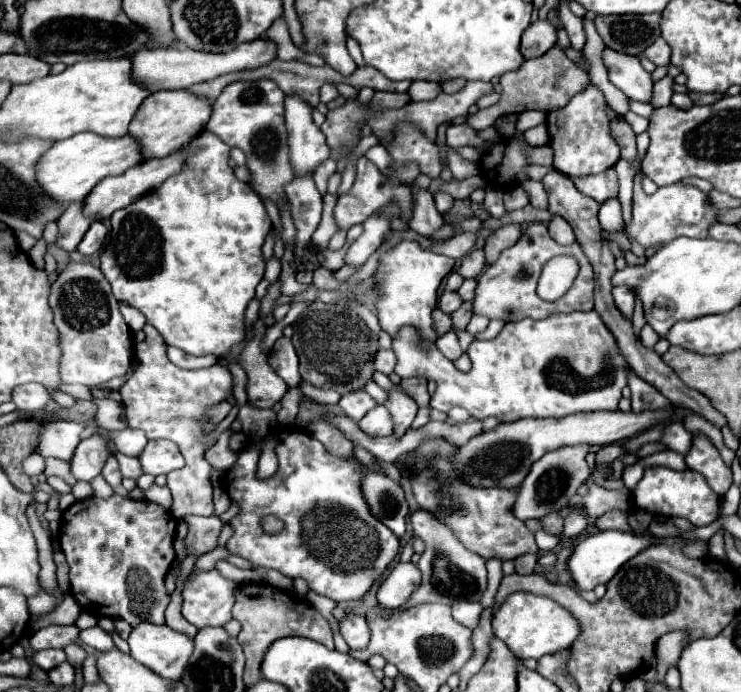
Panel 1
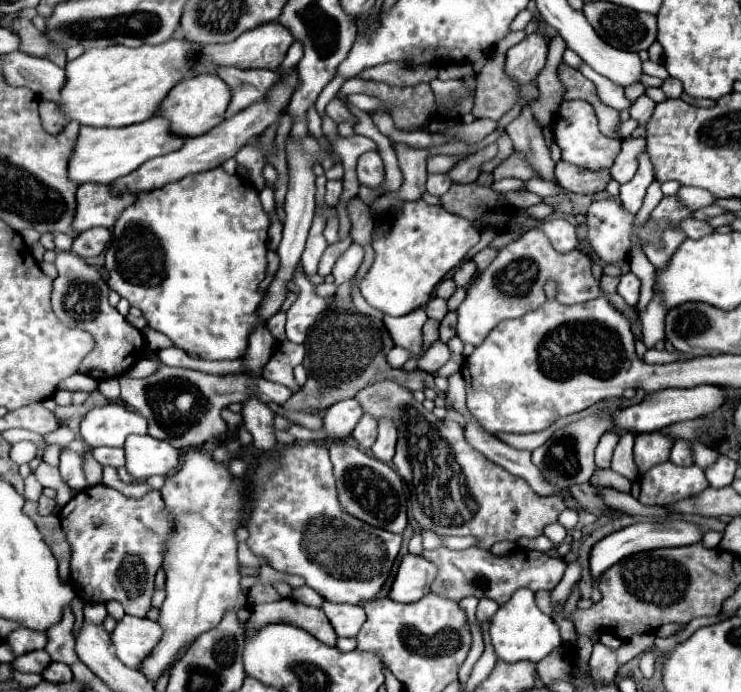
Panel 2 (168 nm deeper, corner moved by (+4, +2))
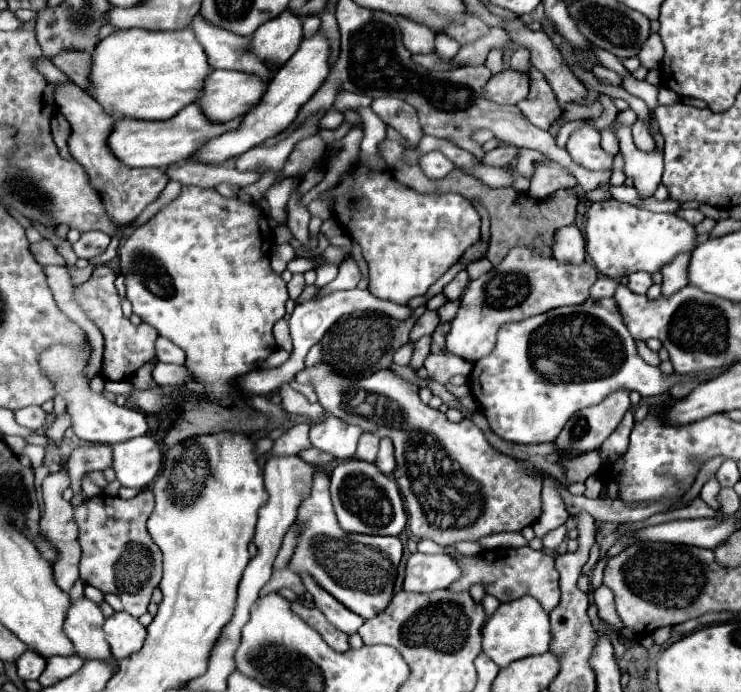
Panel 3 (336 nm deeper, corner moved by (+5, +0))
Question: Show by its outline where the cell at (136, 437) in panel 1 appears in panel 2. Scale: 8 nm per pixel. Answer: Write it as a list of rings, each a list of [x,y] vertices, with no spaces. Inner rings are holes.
[[[115,403],[93,407],[81,421],[81,437],[91,447],[123,447],[125,439],[133,433],[145,435],[147,421],[139,413]]]

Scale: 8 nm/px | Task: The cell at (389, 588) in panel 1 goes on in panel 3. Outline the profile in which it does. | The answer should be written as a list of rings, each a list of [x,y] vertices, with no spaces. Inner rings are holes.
[[[414,553],[410,555],[408,565],[406,565],[404,591],[430,593],[436,589],[450,587],[456,579],[460,579],[460,565],[450,555]]]

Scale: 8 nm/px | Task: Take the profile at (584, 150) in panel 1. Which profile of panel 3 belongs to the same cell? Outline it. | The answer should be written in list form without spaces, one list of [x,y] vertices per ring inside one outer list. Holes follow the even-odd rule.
[[[586,125],[572,133],[566,143],[566,149],[572,161],[582,165],[584,169],[599,171],[612,168],[612,155],[608,155],[600,147],[600,133],[592,125]]]

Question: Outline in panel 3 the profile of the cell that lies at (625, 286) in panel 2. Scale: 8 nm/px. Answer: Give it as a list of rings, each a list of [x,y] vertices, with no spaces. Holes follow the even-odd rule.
[[[638,271],[638,273],[632,273],[628,277],[628,289],[638,293],[638,295],[644,295],[648,291],[648,287],[652,285],[652,275],[644,273],[644,271]]]

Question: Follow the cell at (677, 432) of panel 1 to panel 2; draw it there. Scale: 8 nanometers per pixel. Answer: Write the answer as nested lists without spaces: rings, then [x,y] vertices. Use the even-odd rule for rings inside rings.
[[[693,441],[693,443],[691,443],[691,453],[693,453],[695,463],[697,463],[701,469],[705,469],[707,465],[711,465],[711,463],[719,457],[717,451],[707,449],[707,447],[705,447],[703,443],[699,443],[699,441]]]

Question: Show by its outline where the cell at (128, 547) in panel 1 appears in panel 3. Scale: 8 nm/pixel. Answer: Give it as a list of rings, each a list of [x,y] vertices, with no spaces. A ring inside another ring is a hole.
[[[150,489],[140,491],[134,499],[100,495],[74,507],[74,517],[80,529],[78,541],[82,547],[80,577],[102,593],[118,595],[124,603],[124,611],[132,617],[146,613],[152,593],[162,579],[162,551],[146,531],[146,521],[152,509],[154,495]]]

